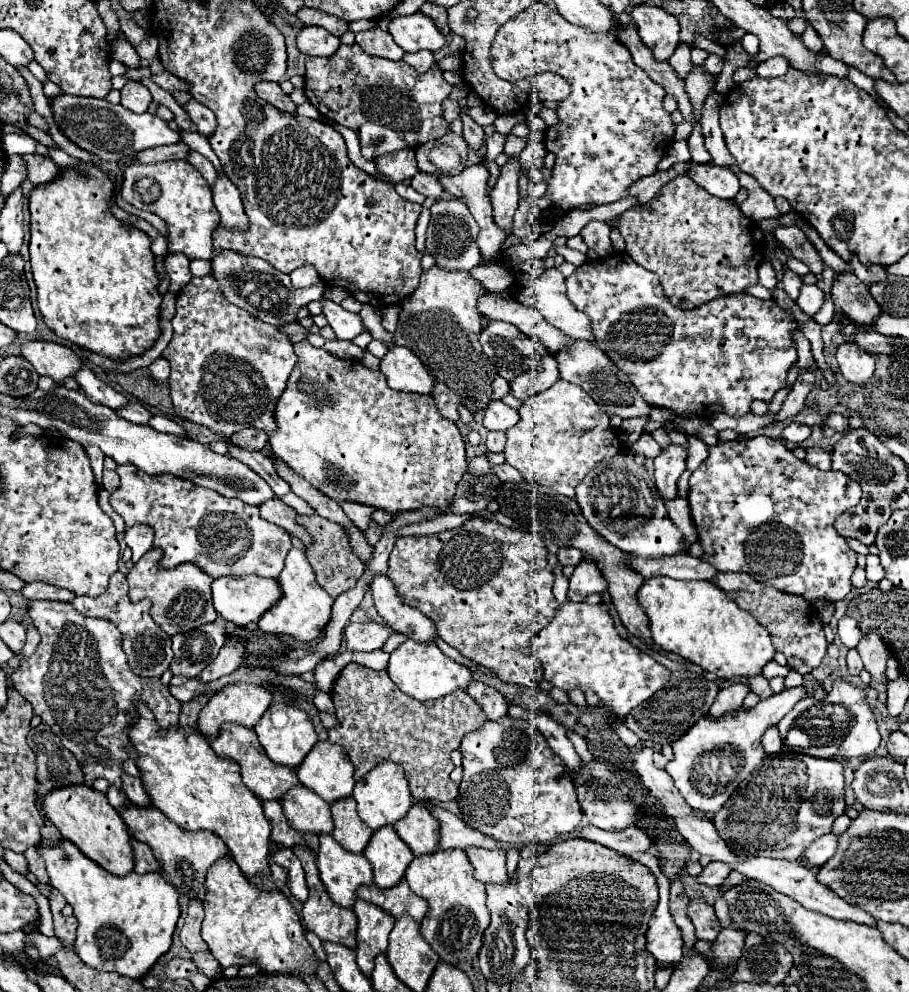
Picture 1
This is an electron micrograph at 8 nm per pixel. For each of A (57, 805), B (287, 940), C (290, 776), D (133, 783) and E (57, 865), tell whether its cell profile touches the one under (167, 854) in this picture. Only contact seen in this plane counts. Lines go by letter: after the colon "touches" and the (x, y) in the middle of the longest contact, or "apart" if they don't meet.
A: touches (125, 822)
B: touches (207, 872)
C: apart
D: touches (139, 806)
E: touches (169, 882)

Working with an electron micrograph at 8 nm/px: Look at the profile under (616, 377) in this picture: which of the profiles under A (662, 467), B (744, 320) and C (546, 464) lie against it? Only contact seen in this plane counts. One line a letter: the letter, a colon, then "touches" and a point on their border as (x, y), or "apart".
A: apart
B: touches (623, 373)
C: touches (587, 393)

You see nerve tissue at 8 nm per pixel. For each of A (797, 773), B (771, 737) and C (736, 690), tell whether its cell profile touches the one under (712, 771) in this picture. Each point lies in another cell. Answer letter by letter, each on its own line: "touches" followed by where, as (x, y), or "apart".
A: touches (737, 787)
B: touches (761, 738)
C: touches (724, 713)

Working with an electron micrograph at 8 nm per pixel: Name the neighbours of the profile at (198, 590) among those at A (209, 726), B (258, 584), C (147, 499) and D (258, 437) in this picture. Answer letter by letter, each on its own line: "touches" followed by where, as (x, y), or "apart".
A: apart
B: touches (212, 599)
C: touches (184, 563)
D: apart

